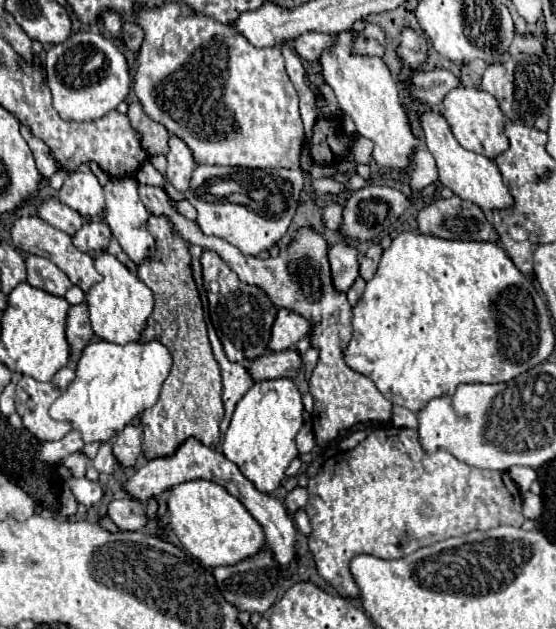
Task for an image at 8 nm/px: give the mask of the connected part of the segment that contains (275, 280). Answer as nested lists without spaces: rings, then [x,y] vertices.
[[[137,185],[137,189],[147,211],[153,215],[169,217],[173,227],[185,241],[189,241],[191,245],[201,245],[203,249],[217,251],[217,255],[239,275],[243,283],[263,289],[275,307],[285,307],[293,313],[299,313],[301,317],[307,317],[307,321],[311,323],[311,347],[319,351],[319,361],[309,381],[309,391],[315,399],[313,433],[319,447],[327,447],[339,435],[339,431],[351,429],[355,423],[387,423],[391,419],[391,401],[387,401],[375,389],[371,379],[353,371],[343,361],[343,349],[349,343],[353,331],[351,305],[347,301],[347,295],[339,293],[333,285],[331,267],[327,261],[327,241],[321,233],[317,233],[313,227],[301,227],[295,231],[291,243],[279,251],[277,257],[249,257],[219,237],[207,237],[195,221],[185,219],[171,207],[169,197],[163,189],[149,185]]]

